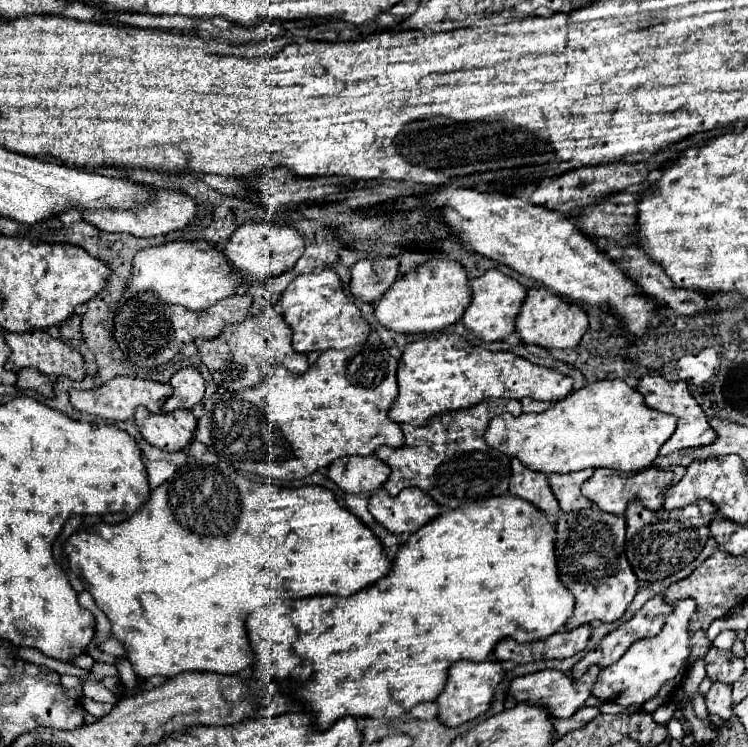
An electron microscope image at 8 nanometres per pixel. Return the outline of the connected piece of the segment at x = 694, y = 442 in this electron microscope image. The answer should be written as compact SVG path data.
M644 376L638 380L636 390L644 396L644 404L652 410L664 412L664 414L672 414L678 418L678 426L676 432L670 436L670 440L664 444L664 448L660 450L662 456L672 454L676 450L682 448L692 448L692 446L704 446L704 444L712 444L716 440L716 432L710 428L708 418L704 416L702 408L698 406L698 402L692 398L692 394L688 392L688 386L684 382L668 382L662 376Z

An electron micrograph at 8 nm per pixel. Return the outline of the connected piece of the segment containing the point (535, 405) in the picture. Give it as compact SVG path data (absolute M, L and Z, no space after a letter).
M522 398L520 402L522 402L524 412L544 412L544 410L548 410L552 406L548 402L538 402L538 400L532 400L532 398Z

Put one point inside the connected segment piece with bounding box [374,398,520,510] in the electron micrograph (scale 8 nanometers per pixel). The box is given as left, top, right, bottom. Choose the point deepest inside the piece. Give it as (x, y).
(436, 457)

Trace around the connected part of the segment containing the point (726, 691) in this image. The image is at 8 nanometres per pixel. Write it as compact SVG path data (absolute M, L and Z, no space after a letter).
M714 682L712 688L706 692L706 706L710 714L716 714L720 718L730 718L732 716L732 684L722 684Z

